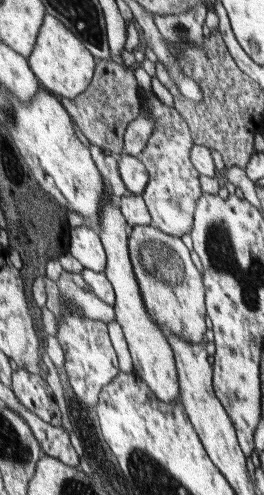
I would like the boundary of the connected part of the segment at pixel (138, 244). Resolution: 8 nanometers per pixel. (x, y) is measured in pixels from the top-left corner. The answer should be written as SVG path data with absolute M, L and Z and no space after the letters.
M133 226L127 244L129 262L141 290L143 306L161 332L167 328L183 340L205 342L207 330L213 328L207 328L205 324L207 288L201 276L203 270L199 270L199 262L191 258L191 246L187 246L183 238L175 238L153 226Z

